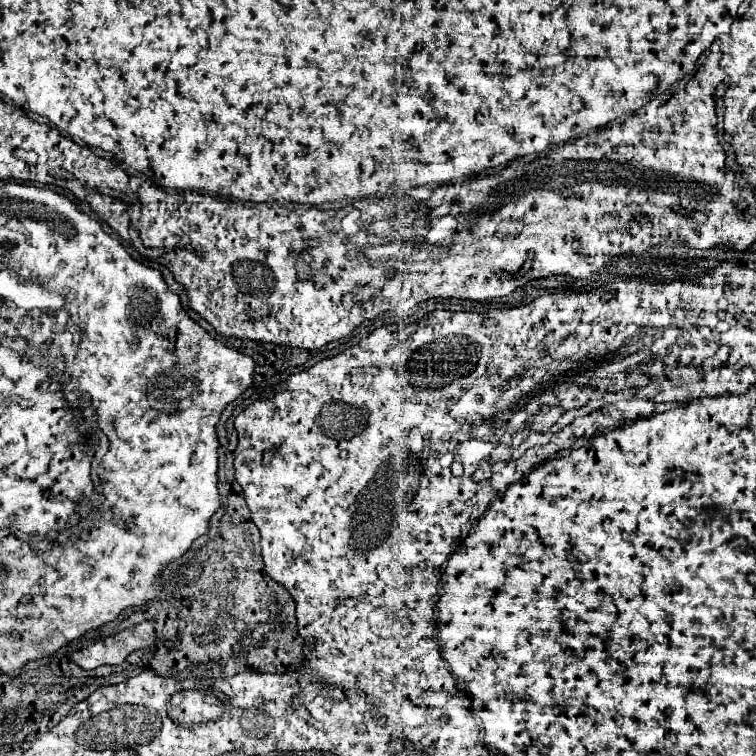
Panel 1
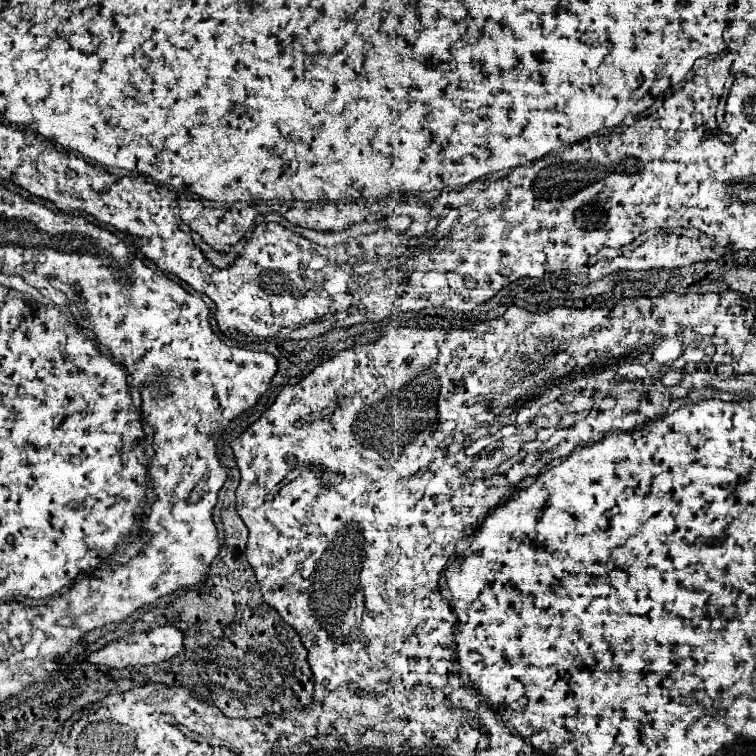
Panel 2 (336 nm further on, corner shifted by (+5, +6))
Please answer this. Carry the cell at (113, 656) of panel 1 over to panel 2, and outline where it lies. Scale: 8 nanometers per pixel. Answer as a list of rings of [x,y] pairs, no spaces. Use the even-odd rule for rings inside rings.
[[[160,626],[150,632],[134,632],[126,638],[118,638],[94,652],[88,660],[92,664],[104,664],[112,668],[160,664],[176,656],[184,646],[184,634],[174,626]]]

